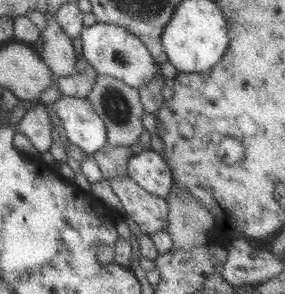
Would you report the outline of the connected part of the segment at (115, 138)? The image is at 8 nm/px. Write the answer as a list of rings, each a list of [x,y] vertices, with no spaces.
[[[98,74],[87,98],[93,103],[94,109],[104,121],[107,130],[107,144],[112,147],[138,143],[144,131],[142,115],[144,106],[139,98],[139,89],[126,85],[121,79],[111,75]]]

